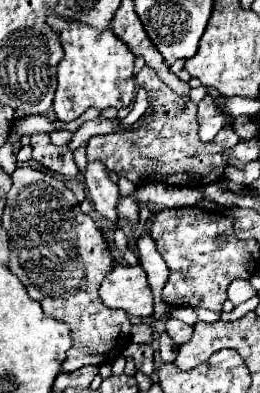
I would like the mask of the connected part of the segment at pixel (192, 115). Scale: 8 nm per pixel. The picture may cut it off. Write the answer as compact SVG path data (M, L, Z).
M146 66L136 74L136 82L138 86L144 86L149 104L154 108L152 124L140 126L138 130L92 136L88 140L88 158L100 160L102 164L106 164L108 170L128 178L136 186L144 186L148 182L162 182L170 186L206 186L220 180L226 166L222 160L222 152L240 142L238 134L230 126L224 126L216 140L202 142L198 138L196 104L188 96L176 96L176 92L166 88L156 72Z

